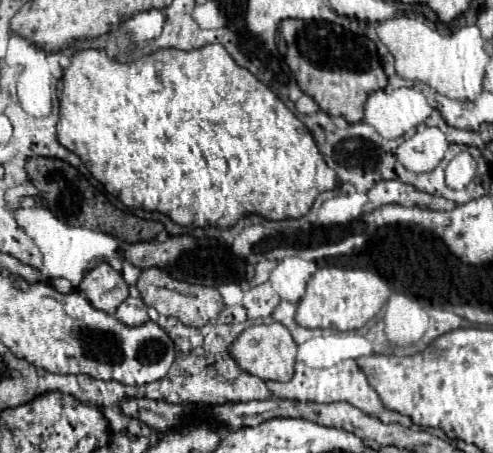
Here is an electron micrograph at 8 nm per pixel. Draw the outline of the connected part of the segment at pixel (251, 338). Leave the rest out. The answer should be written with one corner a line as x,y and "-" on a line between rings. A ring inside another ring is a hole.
282,323
252,325
234,341
234,347
230,347
230,355
234,355
234,359
238,359
238,365
244,371
250,371
252,375
258,375
260,379
266,379
266,381
268,379
290,381
294,375
296,353
298,353
298,345

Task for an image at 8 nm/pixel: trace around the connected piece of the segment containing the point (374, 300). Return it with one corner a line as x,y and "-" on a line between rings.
322,267
312,275
304,297
300,299
296,319
298,325
308,329
352,331
364,327
382,309
388,297
390,297
388,283
372,271

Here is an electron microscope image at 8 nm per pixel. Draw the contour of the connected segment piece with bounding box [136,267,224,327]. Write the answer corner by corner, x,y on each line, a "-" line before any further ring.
158,267
144,269
138,283
136,283
136,287
138,287
138,291
140,291
146,305
154,307
164,317
180,319
184,325
190,325
190,327
204,327
208,321
216,319
220,315
220,311
224,309
224,301
222,301
222,295
218,293
218,289
178,281
178,279
170,277
166,271
162,271

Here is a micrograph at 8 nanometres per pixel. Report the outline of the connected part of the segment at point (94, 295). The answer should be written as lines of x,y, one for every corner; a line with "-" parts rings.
100,263
88,271
78,287
96,309
106,313
114,313
128,297
128,283
108,263

